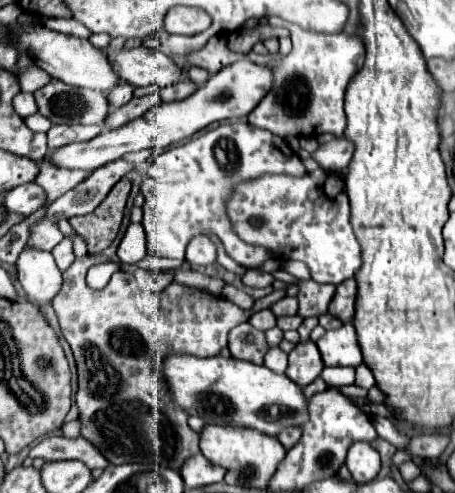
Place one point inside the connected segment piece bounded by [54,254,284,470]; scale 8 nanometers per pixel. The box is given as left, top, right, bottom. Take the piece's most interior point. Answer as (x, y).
(119, 335)

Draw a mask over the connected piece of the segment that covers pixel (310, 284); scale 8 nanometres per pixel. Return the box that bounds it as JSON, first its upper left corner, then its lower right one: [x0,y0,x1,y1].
[272,270,334,316]

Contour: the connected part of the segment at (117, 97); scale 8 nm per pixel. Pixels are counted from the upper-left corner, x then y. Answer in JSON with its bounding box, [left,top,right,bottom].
[108,84,134,108]

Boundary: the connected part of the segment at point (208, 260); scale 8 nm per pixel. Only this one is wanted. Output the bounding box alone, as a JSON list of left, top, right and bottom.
[186,236,216,266]

